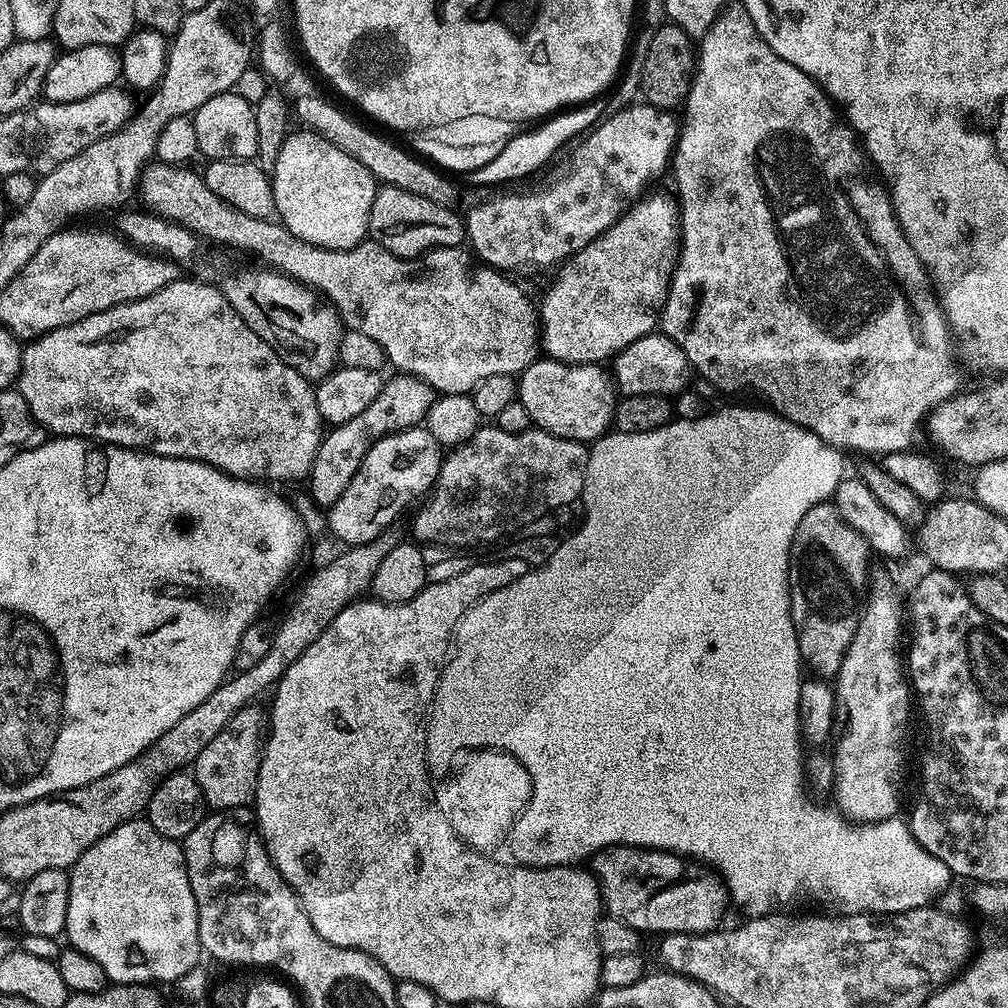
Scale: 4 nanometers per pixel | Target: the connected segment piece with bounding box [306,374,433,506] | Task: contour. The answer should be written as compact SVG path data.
M407 374L393 375L393 380L389 379L385 383L384 389L358 414L358 418L350 418L350 422L335 425L332 432L323 437L318 446L318 454L314 454L312 471L306 477L306 485L312 491L312 496L323 506L331 506L338 502L338 498L350 486L350 478L358 470L362 458L366 458L368 447L372 441L381 440L389 432L401 432L407 428L417 427L427 417L428 411L432 409L433 397L420 396L422 381L417 376Z

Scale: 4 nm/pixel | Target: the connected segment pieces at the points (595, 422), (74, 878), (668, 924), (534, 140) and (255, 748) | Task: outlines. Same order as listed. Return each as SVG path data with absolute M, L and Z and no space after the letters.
M538 358L518 376L518 402L526 406L532 424L539 431L549 432L558 438L595 442L613 427L618 405L618 388L614 376L600 364L563 364L561 360Z
M147 819L127 820L106 834L76 859L70 869L70 902L66 906L67 943L90 954L112 984L152 984L156 980L176 982L201 963L198 906L190 886L184 849L148 824Z
M717 875L702 876L695 882L694 888L684 891L680 886L673 887L671 892L656 893L644 905L633 905L632 912L615 912L614 917L626 922L641 932L656 932L658 936L670 933L700 935L715 931L728 903L727 885Z
M597 98L584 105L557 113L543 121L536 130L526 130L505 141L498 149L498 154L482 168L475 167L468 173L468 180L474 186L502 184L530 175L542 167L566 142L581 133L593 129L606 114L606 102Z
M257 706L238 710L230 722L198 754L194 775L204 795L205 805L212 810L242 808L253 803L260 769L260 757L264 755L264 742L268 739L270 716Z

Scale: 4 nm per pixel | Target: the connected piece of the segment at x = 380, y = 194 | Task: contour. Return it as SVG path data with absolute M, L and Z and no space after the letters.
M387 186L377 187L374 206L370 206L370 222L368 223L368 236L376 240L396 256L415 258L432 251L433 248L458 248L466 240L466 224L452 213L451 207L430 202L427 198L419 197L418 194L408 193L401 188L389 188Z

